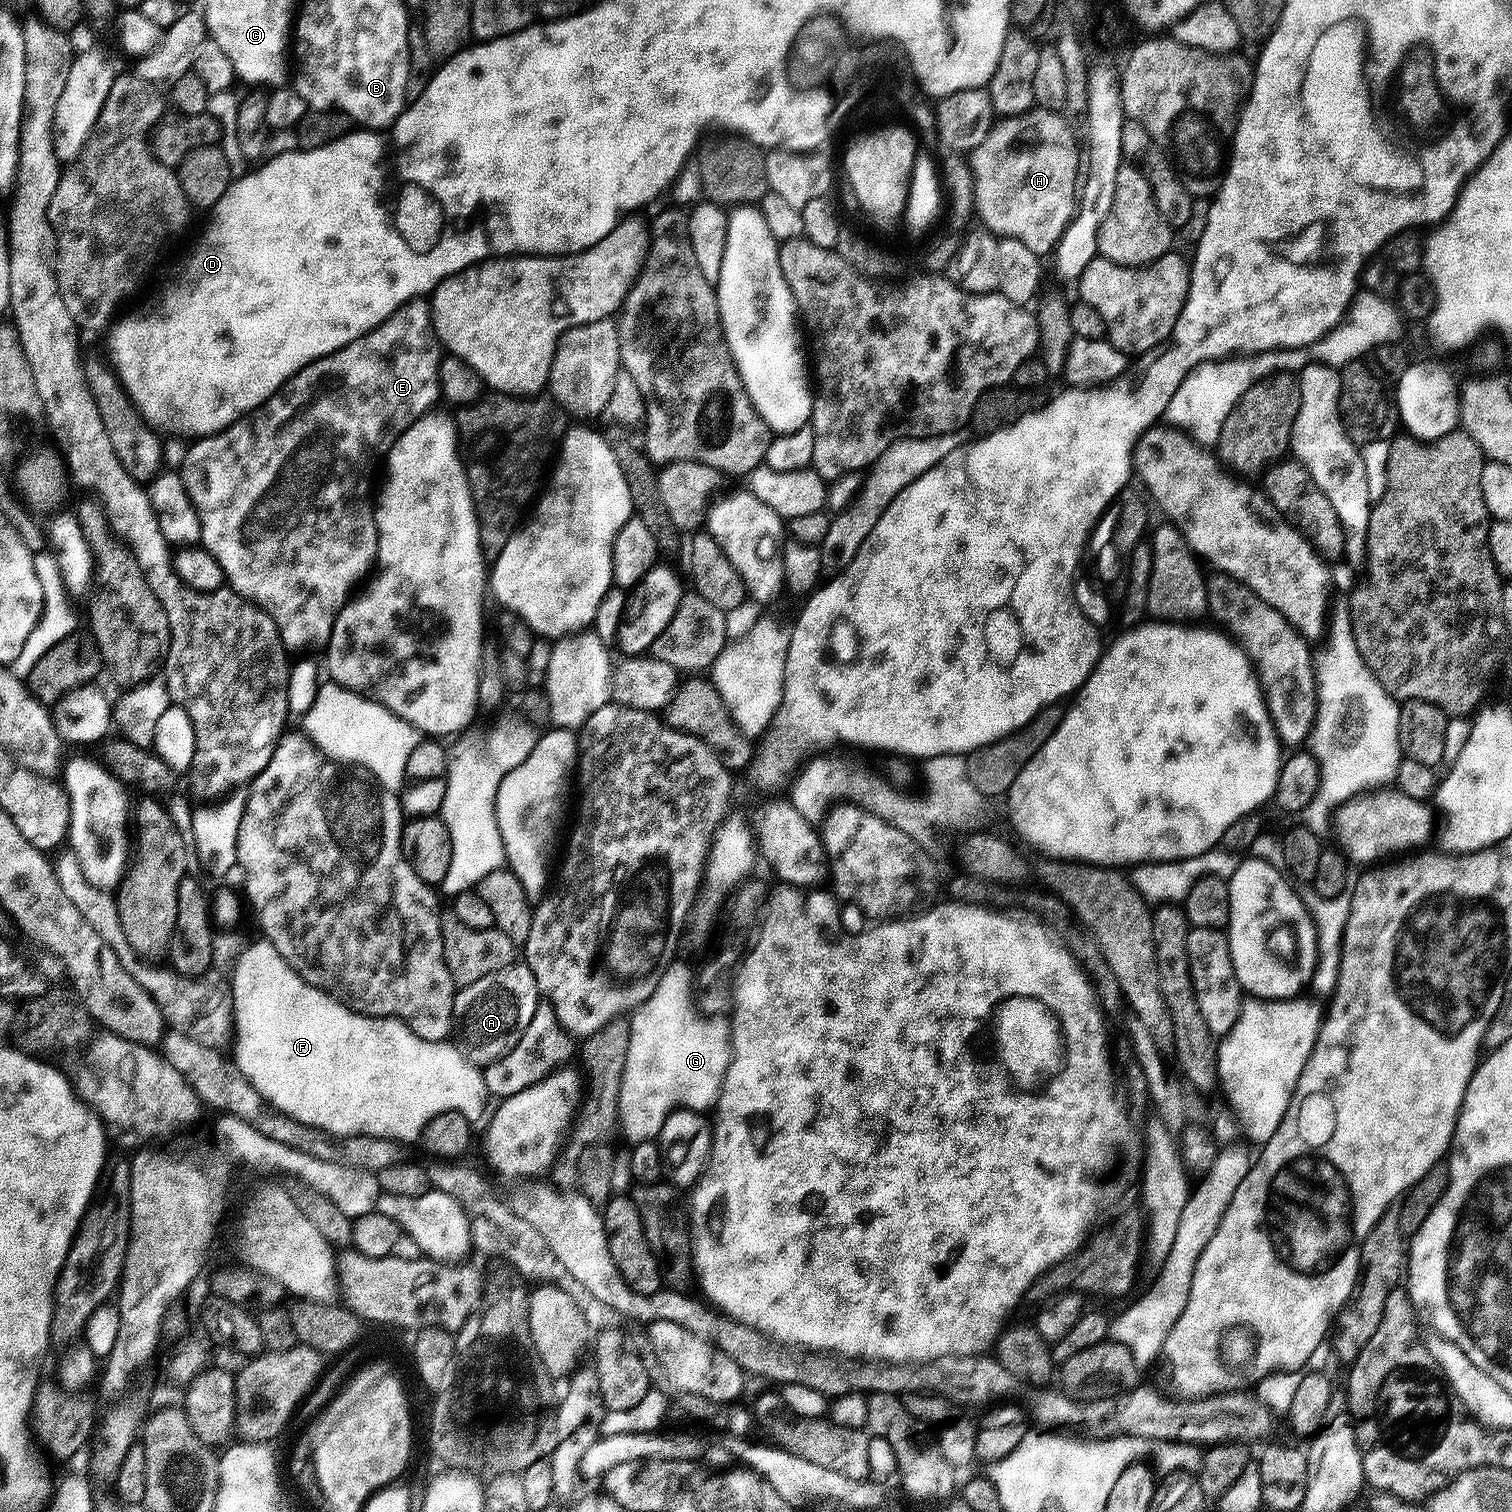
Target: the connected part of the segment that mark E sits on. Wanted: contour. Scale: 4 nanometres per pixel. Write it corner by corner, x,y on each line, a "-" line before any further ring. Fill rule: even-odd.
412,302
397,304
375,324
366,326
349,340
343,340
331,349
330,356
336,359
333,364
320,364
317,368
304,366
293,372
291,376
287,376
265,400
253,408
249,416
239,420
232,428
226,429
222,435
201,444
187,457
189,460
184,465
181,463
176,469
178,489
180,488
184,504
196,515
193,516
194,523
202,530
204,552
213,556
232,575
234,595
240,605
267,625
273,640
280,648
287,675
293,681
316,679
319,681
321,679
319,676
323,677
327,673
332,635
336,624
340,621
340,616
350,603
348,591
368,571
369,573
373,571
372,559
377,559
378,556
378,532
374,527
373,517
372,520
368,517
368,500
364,497
364,483
368,480
368,471
371,470
376,455
387,446
388,439
392,436
392,428
397,428
400,432
405,431
404,433
415,428
420,416
434,399
432,388
441,387
444,371
449,364
453,363
454,357
447,341
442,337
437,325
429,317
428,320
424,317
423,310
415,308

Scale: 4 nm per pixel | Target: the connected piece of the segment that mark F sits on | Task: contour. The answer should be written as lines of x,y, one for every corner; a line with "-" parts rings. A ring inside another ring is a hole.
265,947
263,951
260,961
256,964
256,973
245,982
244,989
239,989
238,1003
240,1005
240,1024
244,1028
246,1064
248,1060
246,1075
249,1082
265,1101
273,1100
280,1112
290,1114
307,1125
317,1124
323,1128
329,1128
331,1132
337,1134
403,1132
411,1129
426,1110
441,1106
458,1110
466,1118
472,1118
472,1115
479,1110
481,1077
477,1076
475,1072
471,1072
465,1064
460,1064
452,1056
449,1045
445,1041
443,1044
443,1039
440,1036
423,1036
414,1030
410,1030
410,1026
406,1026
400,1020
395,1020
389,1016
363,1016
358,1014
354,1010
342,1006
334,998
314,990
314,986
310,986
306,982
306,978
302,978
299,972
273,948

